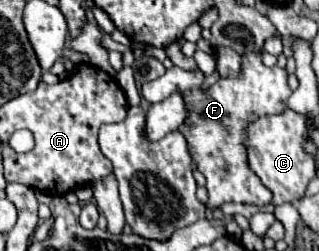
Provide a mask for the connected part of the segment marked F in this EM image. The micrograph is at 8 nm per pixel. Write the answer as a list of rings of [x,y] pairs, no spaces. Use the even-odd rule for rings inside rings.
[[[258,51],[242,55],[242,65],[238,77],[222,77],[208,89],[202,89],[204,73],[200,69],[186,71],[180,67],[168,69],[156,81],[142,85],[142,95],[150,103],[160,103],[172,93],[180,93],[186,103],[188,119],[184,121],[180,133],[188,141],[190,157],[196,169],[206,177],[208,205],[212,209],[222,203],[248,203],[248,205],[268,205],[272,203],[272,193],[262,185],[256,173],[248,167],[246,153],[246,127],[262,115],[278,115],[288,109],[290,87],[286,83],[288,75],[280,67],[266,67]],[[194,115],[194,117],[192,117]]]

